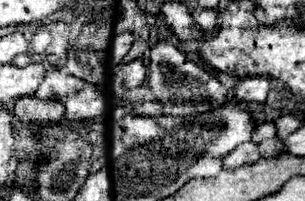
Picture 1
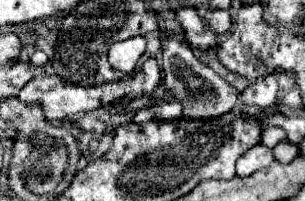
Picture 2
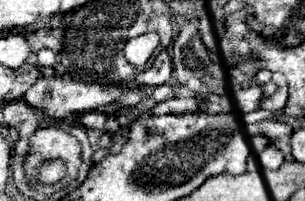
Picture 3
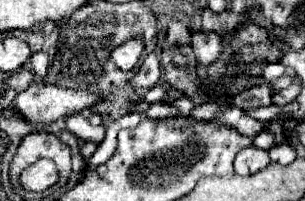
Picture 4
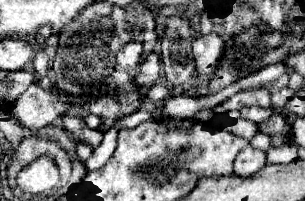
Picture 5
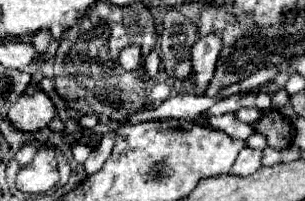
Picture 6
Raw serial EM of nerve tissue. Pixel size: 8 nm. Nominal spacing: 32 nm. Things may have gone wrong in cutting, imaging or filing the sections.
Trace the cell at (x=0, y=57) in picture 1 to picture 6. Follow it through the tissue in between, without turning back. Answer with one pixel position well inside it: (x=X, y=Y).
(x=12, y=54)

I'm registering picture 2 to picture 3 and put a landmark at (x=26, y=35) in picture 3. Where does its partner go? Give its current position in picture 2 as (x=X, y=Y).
(x=23, y=36)

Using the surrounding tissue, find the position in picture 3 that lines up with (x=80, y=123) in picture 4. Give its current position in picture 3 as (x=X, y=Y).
(x=91, y=119)

